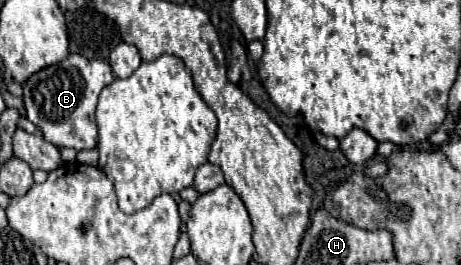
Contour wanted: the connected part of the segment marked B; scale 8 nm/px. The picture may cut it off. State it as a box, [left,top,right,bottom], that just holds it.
[24,54,114,148]

